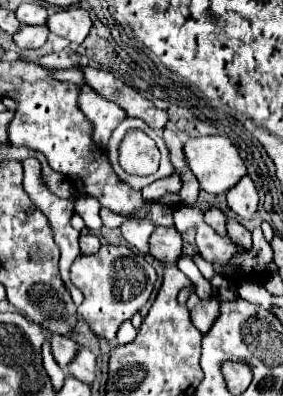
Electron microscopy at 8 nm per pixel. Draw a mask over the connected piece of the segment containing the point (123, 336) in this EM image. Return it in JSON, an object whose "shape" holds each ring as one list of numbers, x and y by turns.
{"shape":[[124,322,124,324,120,326,120,330,118,330,118,336,116,336,118,346,130,344,134,338,136,338,136,330,134,330,134,326,132,326,130,322]]}

